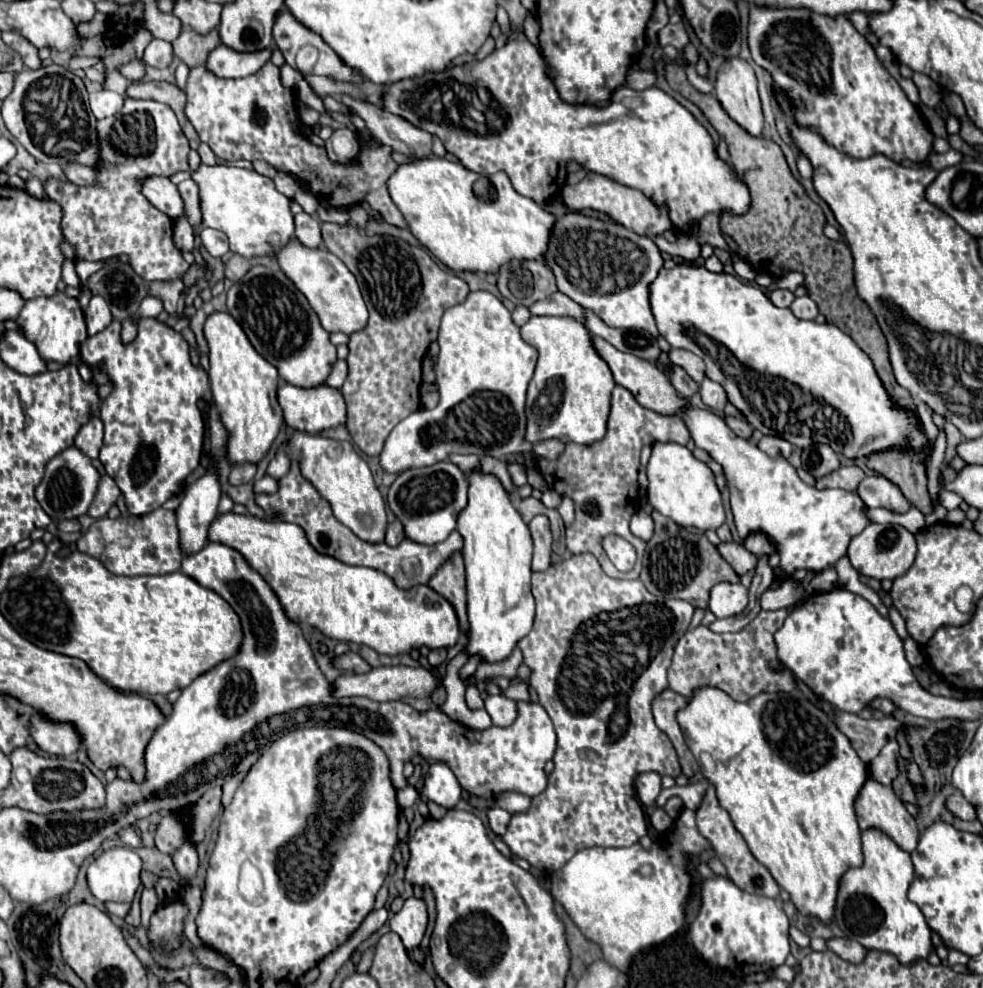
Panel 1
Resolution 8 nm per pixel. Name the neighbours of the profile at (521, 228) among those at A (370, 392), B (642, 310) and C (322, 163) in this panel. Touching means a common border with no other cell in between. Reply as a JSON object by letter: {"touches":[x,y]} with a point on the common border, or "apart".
{"A":{"touches":[430,253]},"B":{"touches":[549,240]},"C":{"touches":[392,199]}}

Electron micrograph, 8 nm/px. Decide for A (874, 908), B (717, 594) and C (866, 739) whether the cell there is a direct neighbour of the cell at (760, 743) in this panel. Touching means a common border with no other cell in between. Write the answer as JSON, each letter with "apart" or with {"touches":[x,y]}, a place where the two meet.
{"A":{"touches":[846,872]},"B":"apart","C":{"touches":[848,739]}}

